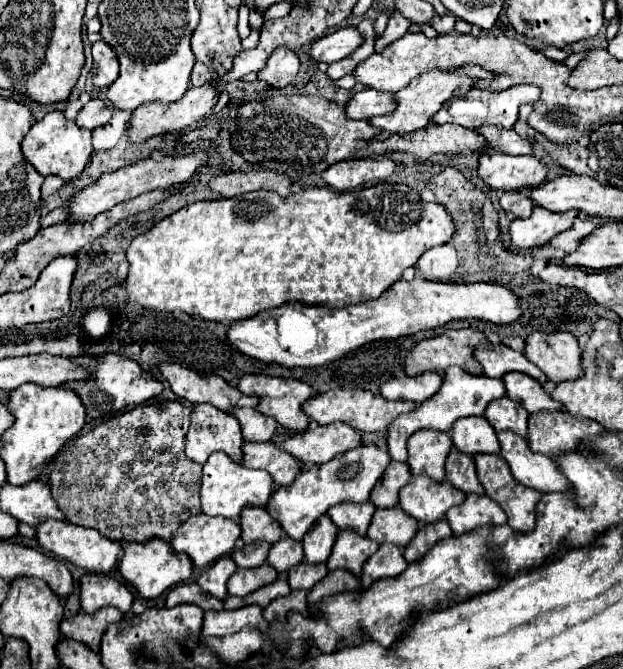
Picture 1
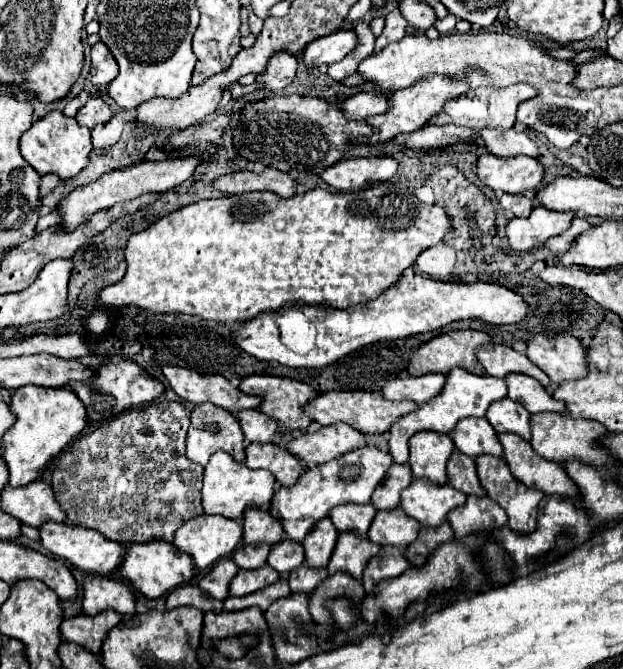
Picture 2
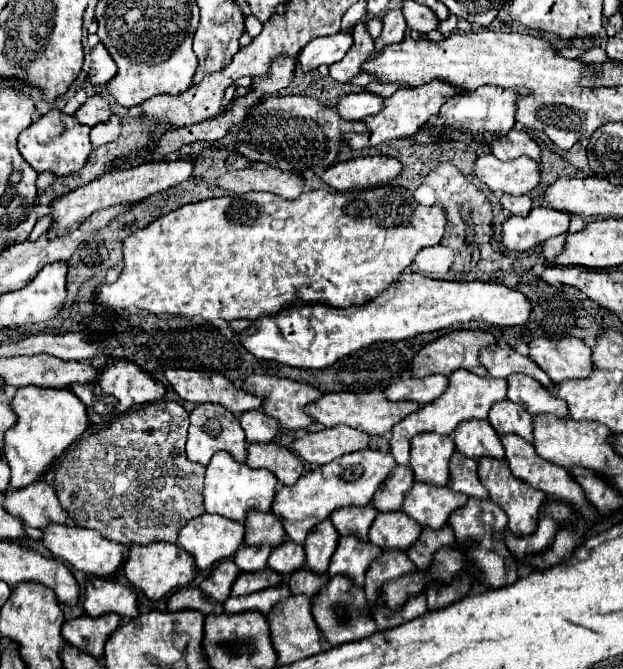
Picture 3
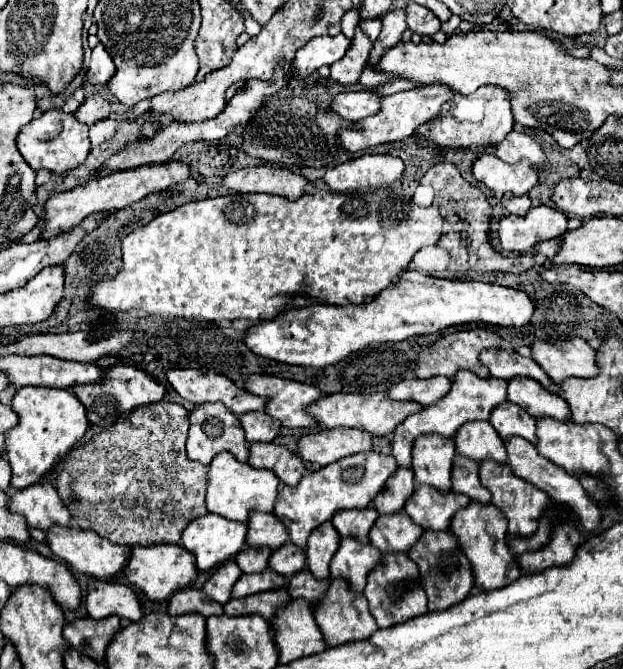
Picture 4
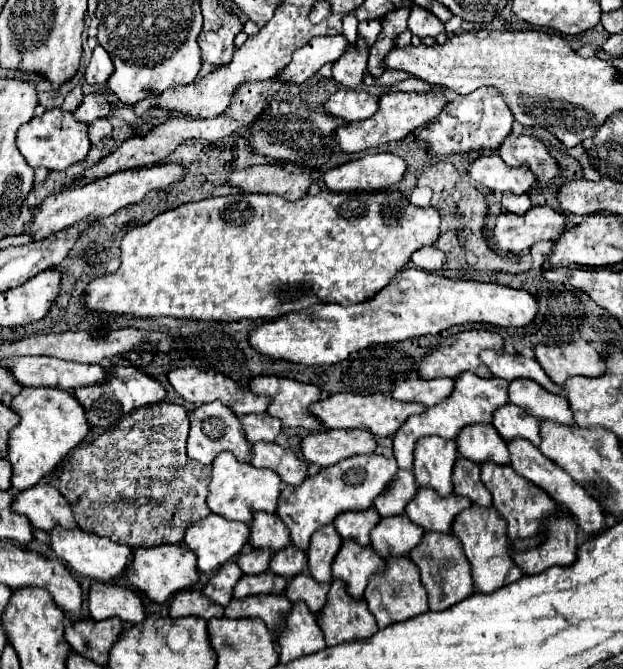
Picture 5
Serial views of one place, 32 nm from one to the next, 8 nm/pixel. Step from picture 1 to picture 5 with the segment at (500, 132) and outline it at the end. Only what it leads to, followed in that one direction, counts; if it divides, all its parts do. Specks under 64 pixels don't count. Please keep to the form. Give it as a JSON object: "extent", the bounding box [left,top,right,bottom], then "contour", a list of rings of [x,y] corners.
{"extent":[498,134,564,188],"contour":[[[510,134],[498,150],[500,150],[500,158],[508,166],[530,168],[536,176],[536,186],[540,188],[546,188],[552,182],[560,184],[564,180],[560,164],[550,156],[544,142],[534,136]]]}

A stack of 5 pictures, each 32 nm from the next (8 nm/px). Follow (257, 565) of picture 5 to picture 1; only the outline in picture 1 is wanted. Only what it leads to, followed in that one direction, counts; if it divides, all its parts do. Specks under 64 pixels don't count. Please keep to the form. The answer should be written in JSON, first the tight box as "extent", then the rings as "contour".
{"extent":[234,542,270,568],"contour":[[[256,542],[256,544],[246,544],[240,550],[234,550],[234,562],[238,568],[258,568],[266,562],[270,544],[268,542]]]}

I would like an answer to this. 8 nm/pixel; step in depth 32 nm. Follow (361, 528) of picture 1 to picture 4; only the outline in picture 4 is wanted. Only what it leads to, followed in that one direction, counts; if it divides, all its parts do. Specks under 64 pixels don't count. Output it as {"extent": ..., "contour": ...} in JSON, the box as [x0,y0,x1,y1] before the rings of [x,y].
{"extent":[332,508,380,544],"contour":[[[376,508],[344,510],[332,518],[332,524],[336,526],[336,530],[342,538],[356,538],[362,544],[368,544],[370,542],[368,532],[376,524],[378,516],[380,514],[376,512]]]}

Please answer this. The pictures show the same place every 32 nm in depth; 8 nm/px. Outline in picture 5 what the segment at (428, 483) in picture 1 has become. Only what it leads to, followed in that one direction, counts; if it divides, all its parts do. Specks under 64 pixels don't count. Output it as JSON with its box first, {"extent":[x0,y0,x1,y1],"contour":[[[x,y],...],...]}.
{"extent":[406,488,472,534],"contour":[[[418,488],[418,494],[406,506],[406,514],[426,532],[450,534],[452,520],[456,520],[456,516],[470,506],[472,502],[464,496],[452,494],[448,498],[442,498],[430,488]]]}

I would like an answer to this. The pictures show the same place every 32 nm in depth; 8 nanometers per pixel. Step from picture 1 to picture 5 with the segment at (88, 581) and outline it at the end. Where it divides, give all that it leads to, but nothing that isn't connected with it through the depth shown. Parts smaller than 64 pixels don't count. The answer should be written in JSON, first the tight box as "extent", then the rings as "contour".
{"extent":[88,582,146,624],"contour":[[[94,582],[90,586],[88,610],[94,620],[120,618],[128,624],[140,624],[146,618],[142,600],[134,590],[104,582]]]}

